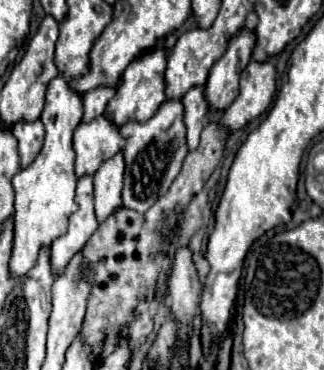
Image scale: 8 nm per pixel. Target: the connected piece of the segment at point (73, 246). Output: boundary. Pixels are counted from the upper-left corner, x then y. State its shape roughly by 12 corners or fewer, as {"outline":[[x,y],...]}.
{"outline":[[93,176],[77,180],[79,210],[67,232],[51,244],[55,274],[65,270],[99,228],[93,210]]}

